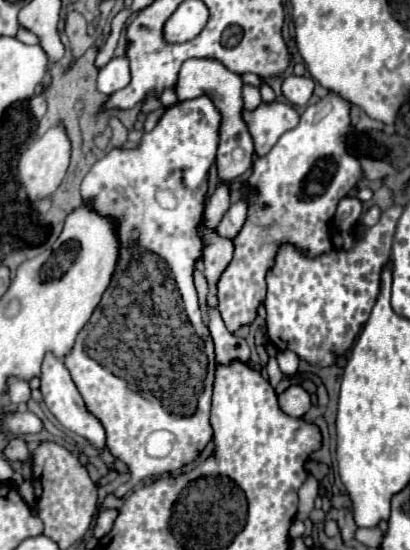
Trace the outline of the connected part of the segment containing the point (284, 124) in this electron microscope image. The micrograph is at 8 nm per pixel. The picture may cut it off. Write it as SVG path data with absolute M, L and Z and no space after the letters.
M262 103L256 111L244 111L246 125L250 127L250 133L254 137L256 153L264 157L274 143L280 139L282 133L294 129L298 125L300 115L292 105L286 103Z

